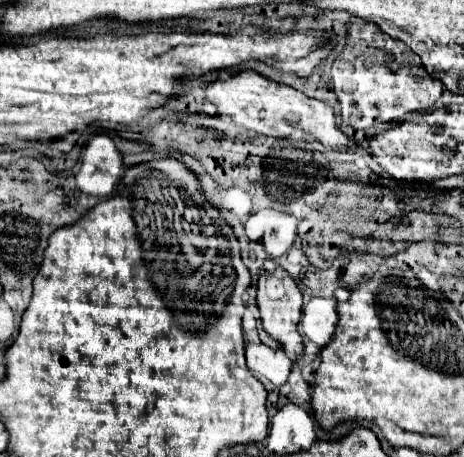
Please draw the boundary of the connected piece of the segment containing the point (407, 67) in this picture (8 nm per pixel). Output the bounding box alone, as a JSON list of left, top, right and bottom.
[332,19,444,123]

